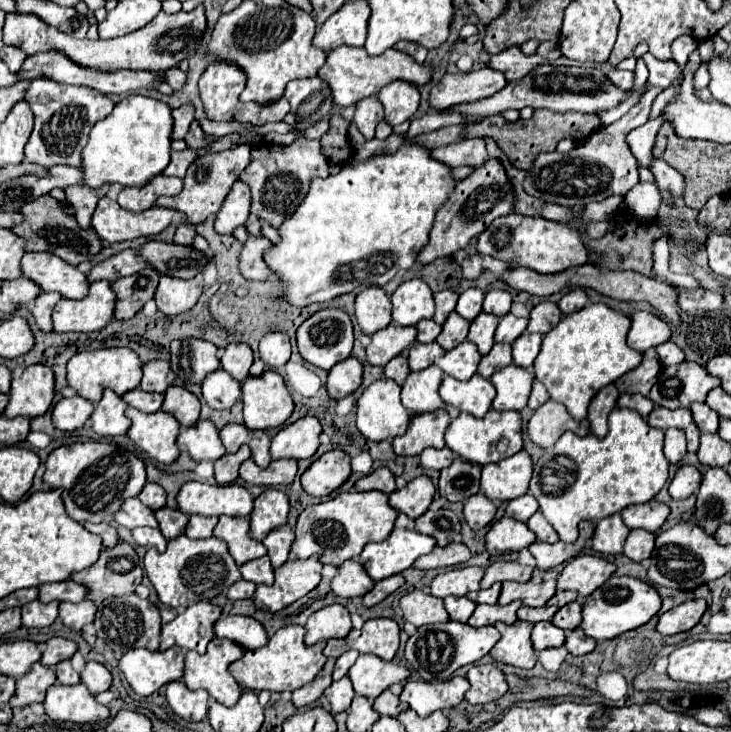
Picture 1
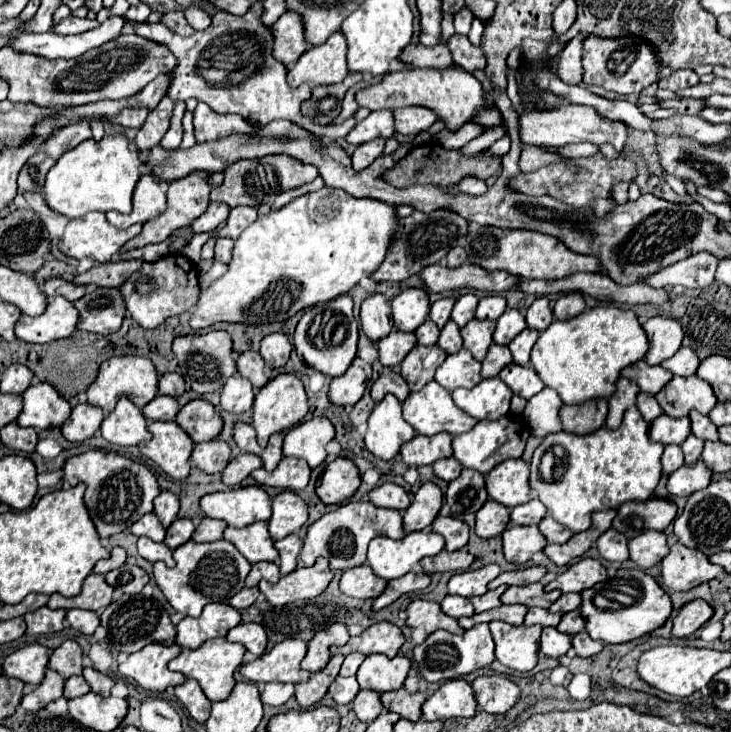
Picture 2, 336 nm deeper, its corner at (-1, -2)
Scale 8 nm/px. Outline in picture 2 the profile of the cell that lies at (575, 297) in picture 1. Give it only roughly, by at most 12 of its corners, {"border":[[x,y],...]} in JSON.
{"border":[[561,295],[555,319],[573,319],[585,311],[583,295]]}

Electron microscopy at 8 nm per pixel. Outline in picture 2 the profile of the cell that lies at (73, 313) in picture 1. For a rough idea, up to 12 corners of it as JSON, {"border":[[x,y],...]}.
{"border":[[65,297],[49,301],[43,315],[23,315],[15,335],[49,343],[77,331],[79,311]]}

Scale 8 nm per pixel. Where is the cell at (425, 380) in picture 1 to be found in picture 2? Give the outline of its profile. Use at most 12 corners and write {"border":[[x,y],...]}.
{"border":[[437,381],[403,401],[421,435],[459,435],[477,419]]}

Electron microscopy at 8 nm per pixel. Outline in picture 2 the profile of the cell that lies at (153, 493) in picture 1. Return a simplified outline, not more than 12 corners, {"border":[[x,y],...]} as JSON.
{"border":[[161,491],[155,497],[155,515],[163,527],[177,519],[179,499]]}

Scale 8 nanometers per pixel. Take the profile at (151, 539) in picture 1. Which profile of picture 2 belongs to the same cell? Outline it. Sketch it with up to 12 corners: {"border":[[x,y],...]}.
{"border":[[139,537],[139,555],[151,563],[163,561],[175,567],[171,549],[165,543],[155,543]]}

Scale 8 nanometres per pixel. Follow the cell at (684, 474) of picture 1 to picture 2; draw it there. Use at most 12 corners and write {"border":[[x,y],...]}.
{"border":[[703,461],[669,475],[667,491],[689,497],[711,483]]}

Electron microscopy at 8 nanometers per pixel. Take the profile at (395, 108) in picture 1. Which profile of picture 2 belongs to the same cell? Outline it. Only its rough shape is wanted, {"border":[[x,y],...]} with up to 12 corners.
{"border":[[371,111],[357,123],[347,141],[361,145],[393,137],[393,111]]}

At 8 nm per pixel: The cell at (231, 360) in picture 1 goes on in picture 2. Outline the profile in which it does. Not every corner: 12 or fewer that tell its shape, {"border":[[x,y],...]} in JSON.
{"border":[[245,351],[237,359],[237,371],[255,389],[269,381],[265,361],[255,351]]}

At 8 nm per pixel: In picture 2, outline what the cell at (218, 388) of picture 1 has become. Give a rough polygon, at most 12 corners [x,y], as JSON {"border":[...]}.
{"border":[[239,373],[221,389],[221,407],[245,413],[253,407],[253,387]]}

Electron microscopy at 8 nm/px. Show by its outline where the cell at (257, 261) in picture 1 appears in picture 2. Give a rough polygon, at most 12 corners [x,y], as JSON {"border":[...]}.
{"border":[[219,237],[215,259],[225,265],[233,257],[233,239]]}

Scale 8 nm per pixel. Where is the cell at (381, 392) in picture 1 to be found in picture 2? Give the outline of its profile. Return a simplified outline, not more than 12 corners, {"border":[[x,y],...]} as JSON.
{"border":[[385,395],[367,419],[367,449],[389,461],[415,429]]}

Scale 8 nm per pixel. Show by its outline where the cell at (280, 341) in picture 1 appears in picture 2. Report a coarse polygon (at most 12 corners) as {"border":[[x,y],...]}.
{"border":[[283,333],[261,341],[259,355],[271,367],[283,367],[291,355],[291,343]]}

